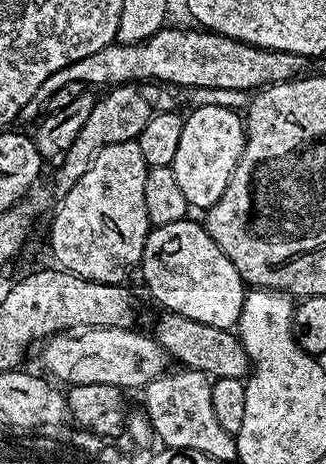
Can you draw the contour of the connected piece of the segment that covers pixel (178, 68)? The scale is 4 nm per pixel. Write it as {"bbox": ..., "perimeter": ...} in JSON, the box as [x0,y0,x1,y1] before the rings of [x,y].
{"bbox":[20,27,306,120],"perimeter":[[[163,27],[145,43],[115,43],[103,46],[89,57],[80,58],[57,73],[50,73],[50,77],[46,77],[42,85],[38,85],[38,93],[34,93],[30,101],[26,101],[26,105],[20,111],[20,119],[39,120],[48,106],[50,97],[54,97],[54,93],[58,93],[62,85],[74,83],[83,83],[88,87],[113,87],[123,83],[157,81],[172,87],[209,87],[212,91],[255,93],[274,83],[287,83],[288,80],[301,78],[305,74],[306,59],[298,53],[282,53],[252,47],[237,39],[216,35],[212,31],[189,28],[180,30]]]}

